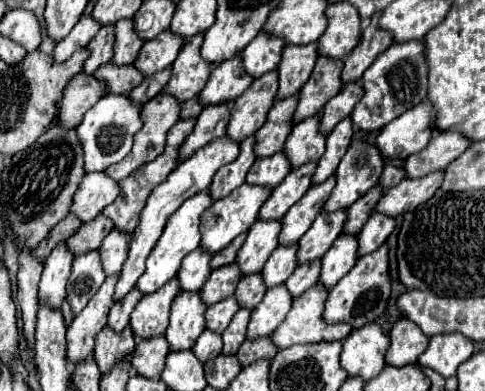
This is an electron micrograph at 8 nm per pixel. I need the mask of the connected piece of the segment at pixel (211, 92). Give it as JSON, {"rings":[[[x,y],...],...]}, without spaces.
{"rings":[[[237,55],[237,59],[229,59],[229,63],[221,63],[221,67],[211,71],[211,77],[199,97],[203,105],[235,101],[251,83],[253,79],[241,71],[241,57]]]}

